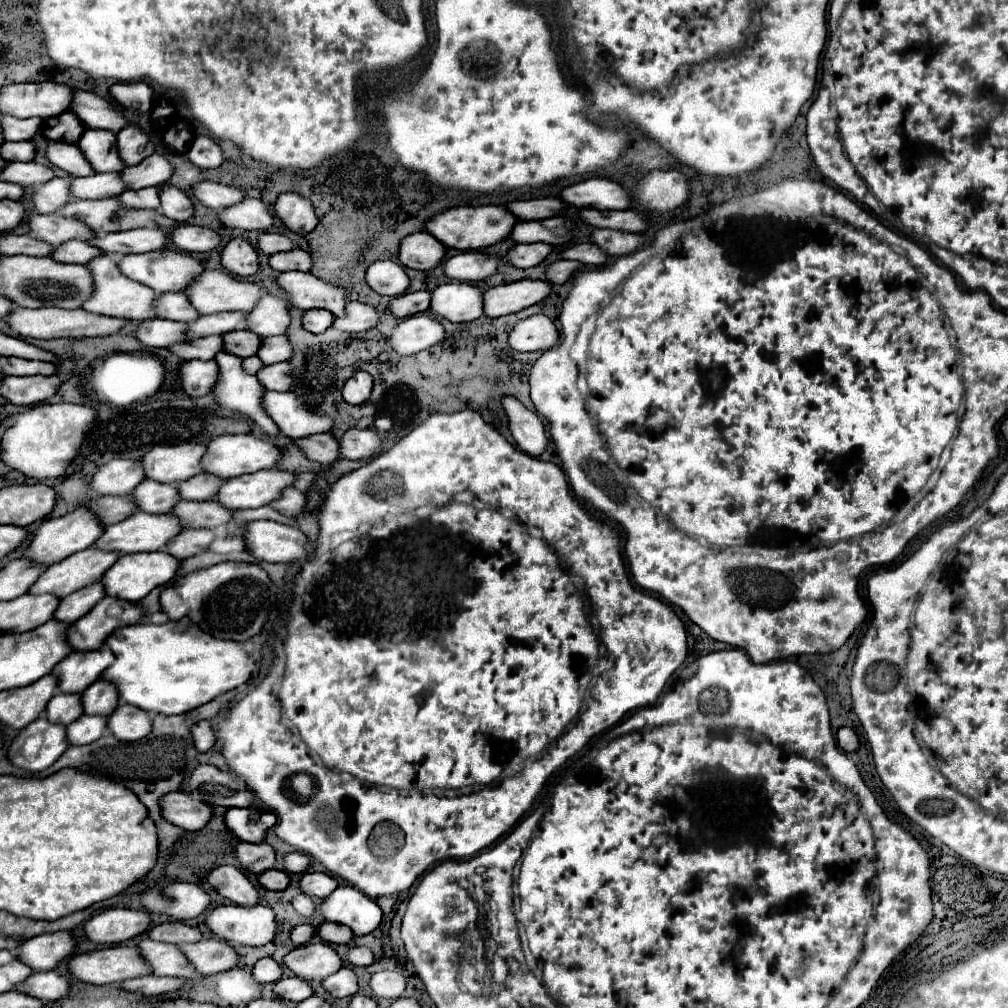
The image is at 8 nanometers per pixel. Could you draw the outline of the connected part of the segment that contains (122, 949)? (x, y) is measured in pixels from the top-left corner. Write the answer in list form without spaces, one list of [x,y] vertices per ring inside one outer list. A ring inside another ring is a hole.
[[[120,944],[76,954],[70,958],[68,968],[72,978],[90,984],[116,984],[130,978],[148,976],[152,972],[136,944]]]

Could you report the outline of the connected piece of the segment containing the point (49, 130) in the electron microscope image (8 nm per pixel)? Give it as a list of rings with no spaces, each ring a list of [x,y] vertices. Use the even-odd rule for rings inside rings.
[[[64,112],[58,118],[50,118],[46,120],[46,124],[42,124],[42,134],[48,140],[64,140],[64,142],[78,142],[80,136],[84,132],[82,122],[78,120],[78,116],[74,116],[74,112]]]

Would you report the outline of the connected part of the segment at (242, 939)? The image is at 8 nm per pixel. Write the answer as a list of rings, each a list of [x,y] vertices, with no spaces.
[[[218,906],[206,918],[210,930],[222,940],[244,944],[244,946],[264,946],[276,936],[276,916],[266,906]]]

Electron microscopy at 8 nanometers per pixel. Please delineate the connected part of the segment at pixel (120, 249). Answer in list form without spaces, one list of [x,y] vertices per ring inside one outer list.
[[[140,228],[128,232],[114,232],[94,238],[90,244],[106,248],[110,254],[146,254],[162,250],[168,244],[168,234],[162,228]]]

